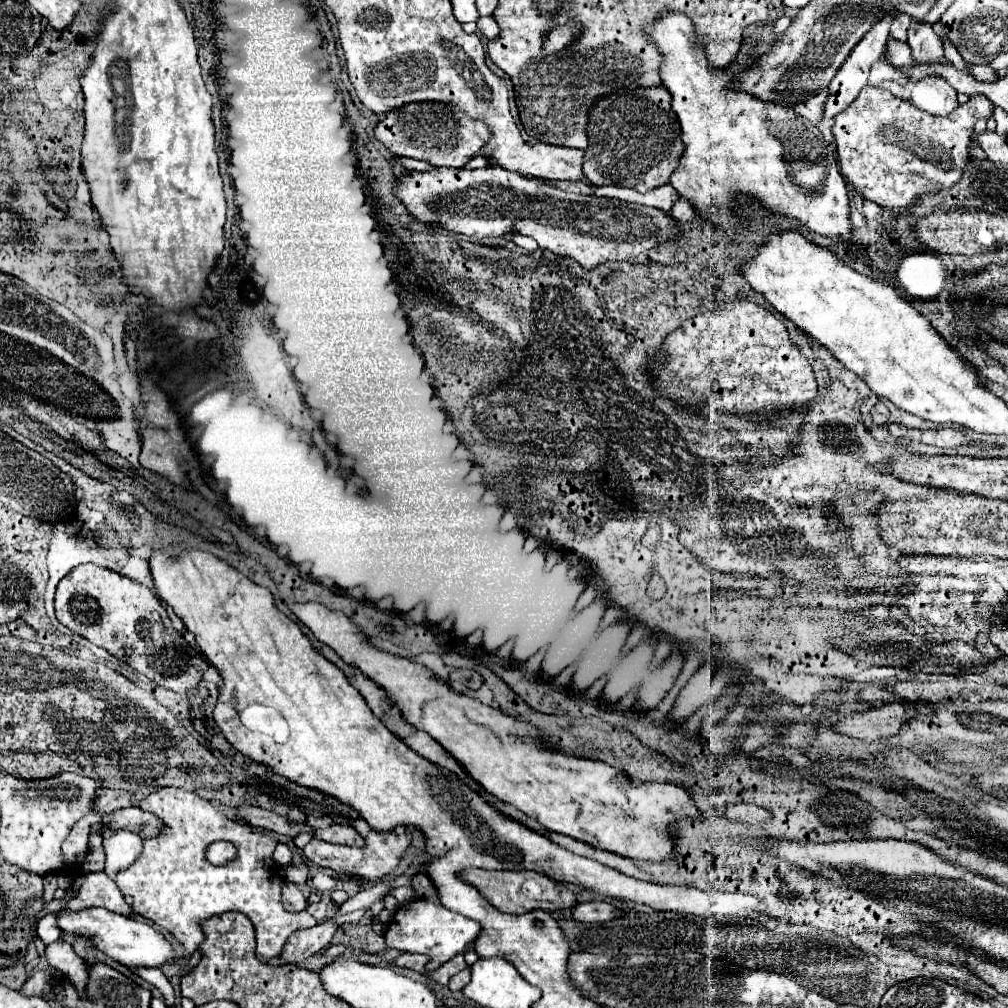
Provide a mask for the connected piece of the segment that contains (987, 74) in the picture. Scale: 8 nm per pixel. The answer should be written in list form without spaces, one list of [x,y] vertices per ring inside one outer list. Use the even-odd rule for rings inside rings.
[[[971,65],[971,75],[975,75],[977,81],[989,81],[989,83],[1001,79],[997,71],[993,71],[989,65]]]

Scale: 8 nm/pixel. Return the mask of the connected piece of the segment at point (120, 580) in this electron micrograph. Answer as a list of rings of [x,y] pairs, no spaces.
[[[81,565],[59,581],[55,593],[55,615],[73,633],[103,647],[117,659],[125,661],[157,685],[175,693],[185,693],[203,677],[207,663],[187,645],[179,631],[173,629],[163,601],[139,581],[119,575],[97,565]]]

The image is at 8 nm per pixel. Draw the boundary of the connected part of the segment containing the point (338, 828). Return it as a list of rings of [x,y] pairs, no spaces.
[[[333,825],[327,829],[317,829],[315,837],[323,839],[327,843],[349,845],[349,847],[363,847],[365,845],[365,839],[351,825]]]

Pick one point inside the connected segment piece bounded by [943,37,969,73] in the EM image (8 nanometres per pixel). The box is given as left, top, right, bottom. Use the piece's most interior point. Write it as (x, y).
(951, 53)

